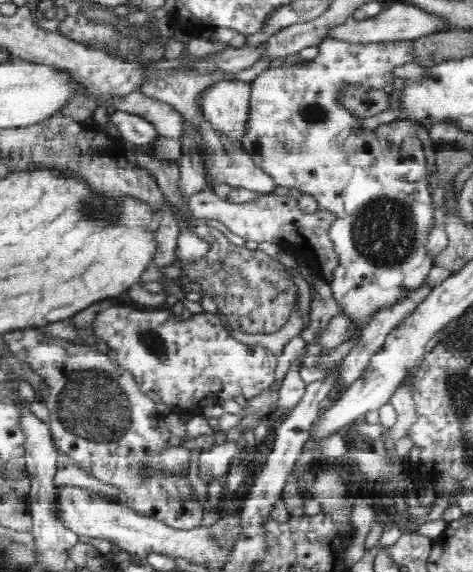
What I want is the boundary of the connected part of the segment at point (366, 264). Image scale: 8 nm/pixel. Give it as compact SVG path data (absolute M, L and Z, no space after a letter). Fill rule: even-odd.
M324 38L318 46L319 54L313 61L301 60L295 65L268 68L249 83L252 111L241 147L260 169L274 178L277 185L314 195L318 209L326 209L338 216L328 233L339 259L329 284L334 299L350 318L348 341L360 337L360 326L369 315L396 303L427 279L435 265L426 251L435 211L427 179L426 155L412 123L406 122L401 129L398 125L402 123L391 121L373 131L362 131L361 118L342 107L338 100L338 93L344 85L389 89L394 69L415 61L410 41L372 45L347 44Z

